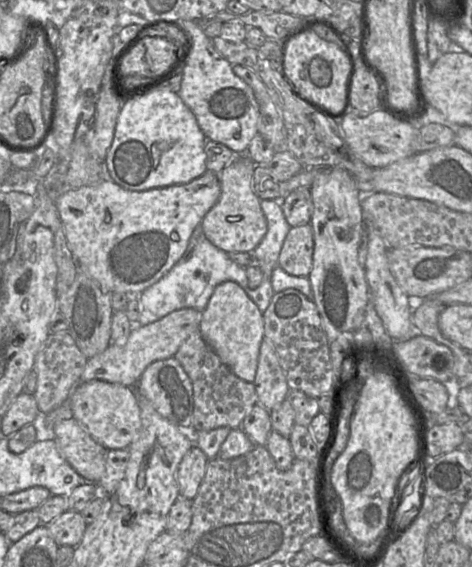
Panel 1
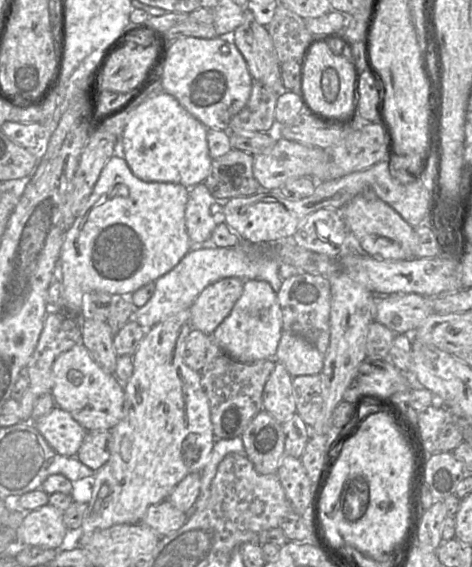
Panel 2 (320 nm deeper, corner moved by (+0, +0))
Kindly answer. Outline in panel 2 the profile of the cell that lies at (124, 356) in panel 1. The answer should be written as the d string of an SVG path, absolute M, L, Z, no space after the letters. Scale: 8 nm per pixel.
M222 278L207 286L190 307L193 329L212 335L241 297L244 281Z

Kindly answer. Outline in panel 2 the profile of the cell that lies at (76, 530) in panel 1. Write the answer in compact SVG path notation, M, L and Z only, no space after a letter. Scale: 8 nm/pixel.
M46 504L24 513L17 530L17 546L40 546L59 550L66 533L63 512Z

